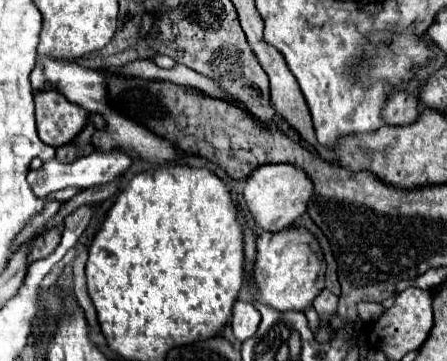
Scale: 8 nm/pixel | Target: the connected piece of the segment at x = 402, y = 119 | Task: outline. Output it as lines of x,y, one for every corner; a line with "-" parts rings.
406,91
392,95
382,109
382,121
386,125
412,125
416,119
418,119
418,101
410,97

